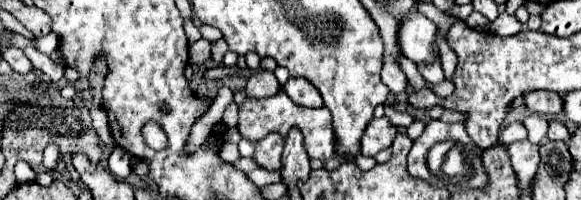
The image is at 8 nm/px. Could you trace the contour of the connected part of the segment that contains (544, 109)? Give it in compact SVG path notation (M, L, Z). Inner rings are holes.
M532 91L526 93L526 107L534 113L542 115L556 115L564 109L564 99L552 91Z

